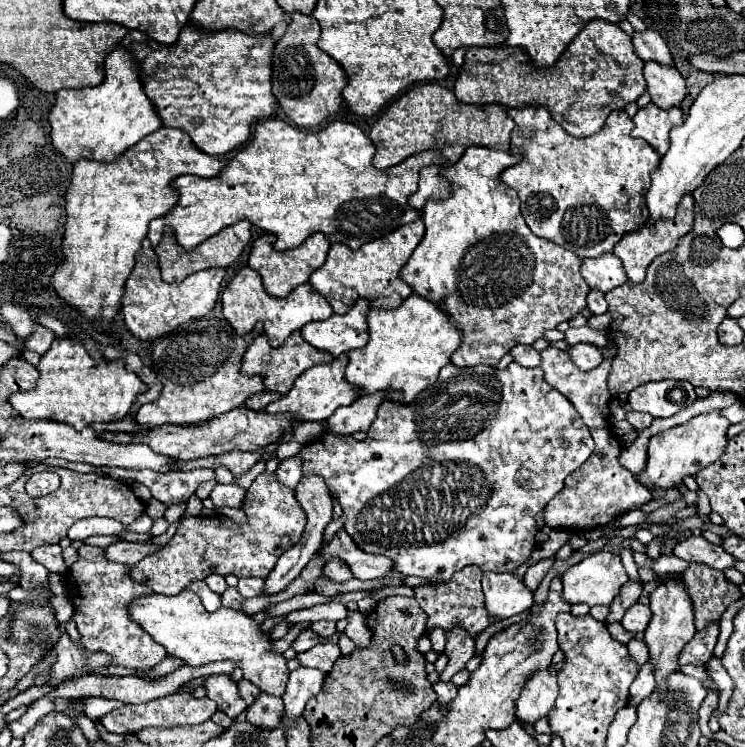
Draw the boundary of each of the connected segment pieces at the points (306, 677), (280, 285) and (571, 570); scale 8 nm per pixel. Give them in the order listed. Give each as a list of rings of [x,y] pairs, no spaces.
[[[297,668],[289,674],[287,690],[283,694],[285,702],[285,716],[287,718],[297,718],[303,714],[303,708],[311,696],[315,696],[325,682],[325,672],[317,668]]]
[[[263,234],[259,236],[253,246],[251,246],[251,254],[249,254],[249,266],[253,270],[257,270],[263,278],[263,286],[271,296],[289,296],[299,284],[309,282],[309,276],[323,266],[329,246],[331,242],[325,238],[325,234],[313,234],[307,238],[307,242],[303,242],[297,248],[285,250],[285,252],[277,252],[275,248],[275,236],[273,234]]]
[[[597,550],[593,554],[589,554],[583,562],[569,566],[563,574],[561,574],[561,582],[563,582],[563,598],[569,604],[587,604],[587,606],[609,606],[611,600],[617,596],[619,588],[629,580],[623,562],[619,558],[619,554],[611,552],[611,550]]]

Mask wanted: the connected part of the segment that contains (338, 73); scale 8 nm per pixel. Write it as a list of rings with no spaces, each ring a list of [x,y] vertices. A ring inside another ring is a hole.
[[[293,14],[291,18],[291,24],[273,52],[273,94],[277,96],[283,112],[299,128],[317,128],[339,112],[343,104],[341,90],[347,84],[347,74],[339,62],[319,50],[319,22],[305,14]]]

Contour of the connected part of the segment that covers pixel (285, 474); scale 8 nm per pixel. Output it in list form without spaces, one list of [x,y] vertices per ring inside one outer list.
[[[291,456],[287,460],[283,460],[277,468],[277,480],[281,482],[281,486],[295,490],[299,480],[301,480],[301,458],[299,456]]]

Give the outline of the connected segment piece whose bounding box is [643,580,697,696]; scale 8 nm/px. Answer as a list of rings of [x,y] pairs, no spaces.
[[[665,580],[663,584],[659,584],[659,588],[655,588],[655,592],[651,594],[649,606],[651,606],[653,618],[643,634],[643,642],[649,648],[649,662],[653,664],[657,690],[661,696],[665,696],[669,676],[679,672],[679,654],[697,630],[693,626],[693,608],[691,608],[691,600],[685,592],[683,580]]]

